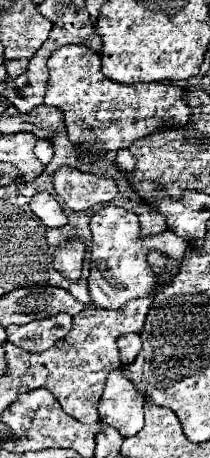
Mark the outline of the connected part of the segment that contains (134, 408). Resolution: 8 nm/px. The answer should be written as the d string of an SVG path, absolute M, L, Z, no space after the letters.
M120 369L108 375L98 415L100 421L108 421L116 427L122 437L132 437L144 427L144 399Z

